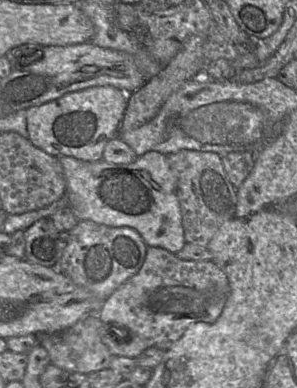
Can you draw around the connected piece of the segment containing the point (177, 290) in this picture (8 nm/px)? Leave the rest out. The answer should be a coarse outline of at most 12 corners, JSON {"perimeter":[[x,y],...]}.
{"perimeter":[[147,247],[96,315],[166,351],[230,291],[212,260]]}

